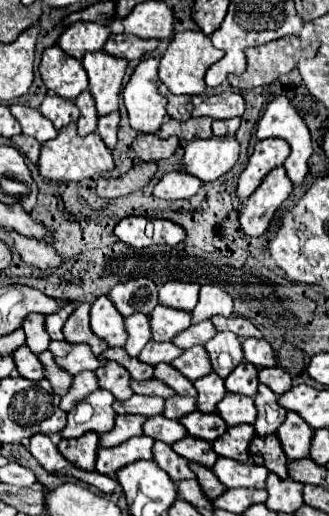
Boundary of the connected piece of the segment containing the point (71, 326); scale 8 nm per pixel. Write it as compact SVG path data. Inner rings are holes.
M81 303L71 313L71 317L67 319L67 323L63 327L63 335L65 335L67 343L71 343L71 345L87 343L95 355L101 355L107 349L107 343L93 335L91 327L89 327L89 307L91 307L89 303Z

